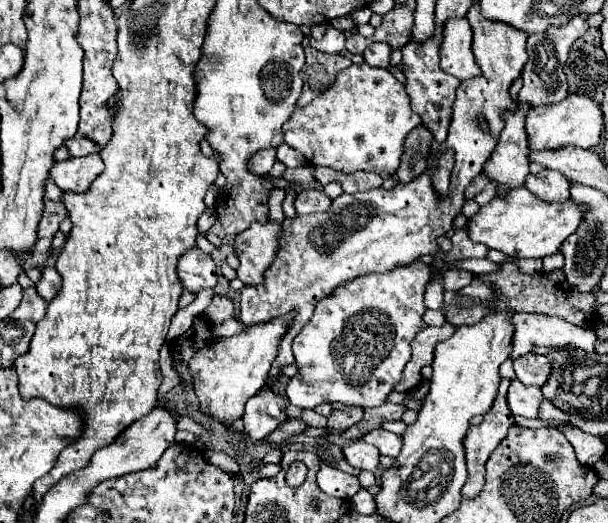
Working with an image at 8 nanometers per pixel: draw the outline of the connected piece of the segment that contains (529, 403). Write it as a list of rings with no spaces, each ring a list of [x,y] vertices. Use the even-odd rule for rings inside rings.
[[[516,378],[512,380],[508,388],[508,406],[514,416],[524,416],[528,420],[540,418],[540,404],[544,396],[538,386],[526,386],[518,382]]]

